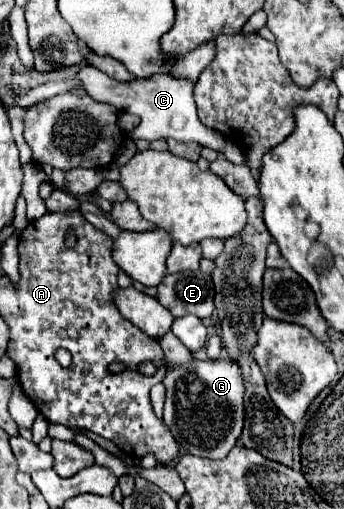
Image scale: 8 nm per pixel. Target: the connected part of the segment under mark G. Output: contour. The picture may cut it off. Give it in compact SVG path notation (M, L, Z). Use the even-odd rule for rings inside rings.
M167 332L161 340L165 352L167 376L163 380L167 388L163 420L181 446L181 454L193 454L199 458L221 460L237 444L243 430L245 410L245 378L233 358L219 360L195 360L189 348L177 340L173 332Z

